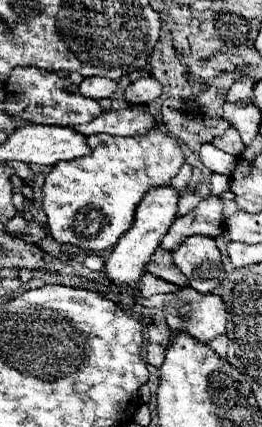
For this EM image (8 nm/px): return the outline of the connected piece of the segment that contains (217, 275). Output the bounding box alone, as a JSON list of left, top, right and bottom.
[172,235,224,293]

